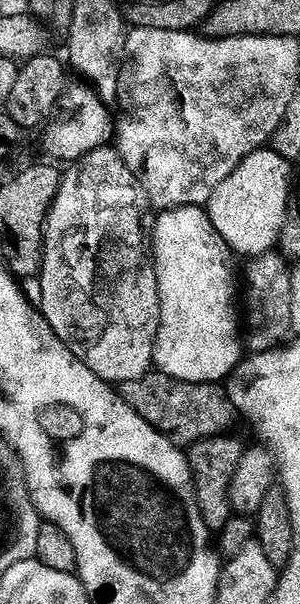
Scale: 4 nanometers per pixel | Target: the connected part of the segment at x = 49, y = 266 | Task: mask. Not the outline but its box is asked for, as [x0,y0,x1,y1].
[38,148,160,383]

